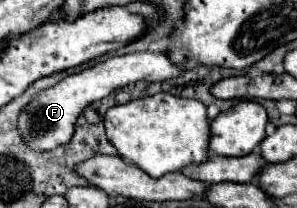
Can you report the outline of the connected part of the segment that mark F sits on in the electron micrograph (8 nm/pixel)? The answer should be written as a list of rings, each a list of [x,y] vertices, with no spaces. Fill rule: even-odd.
[[[135,52],[135,54],[107,58],[81,72],[65,76],[63,80],[59,80],[55,86],[51,86],[47,90],[37,92],[31,98],[31,102],[19,112],[17,132],[19,132],[21,140],[35,152],[55,150],[57,146],[63,146],[71,140],[77,118],[93,102],[103,100],[111,92],[125,88],[129,84],[135,84],[135,82],[161,82],[167,78],[179,76],[183,72],[185,72],[185,66],[173,66],[171,60],[167,58],[167,54],[163,54],[163,52]]]

